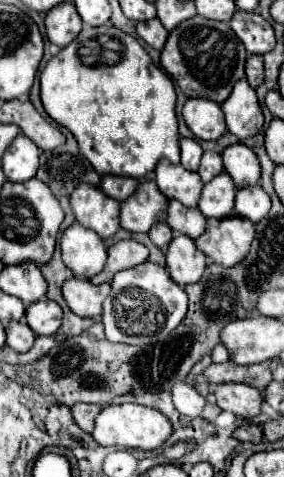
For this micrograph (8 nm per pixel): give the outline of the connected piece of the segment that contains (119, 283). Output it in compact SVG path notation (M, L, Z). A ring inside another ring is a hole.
M140 263L132 269L120 271L112 279L112 291L102 303L102 323L108 341L128 345L150 345L170 335L184 319L188 297L184 289L174 283L168 271L156 263Z

